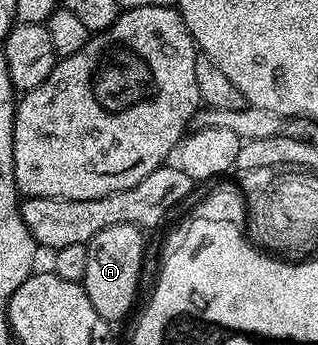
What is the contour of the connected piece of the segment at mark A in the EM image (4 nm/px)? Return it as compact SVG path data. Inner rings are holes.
M115 224L111 228L103 228L103 232L87 244L87 272L83 285L91 304L95 304L95 312L110 324L127 317L133 301L139 296L141 265L147 247L147 241L141 234L144 233L140 226Z

